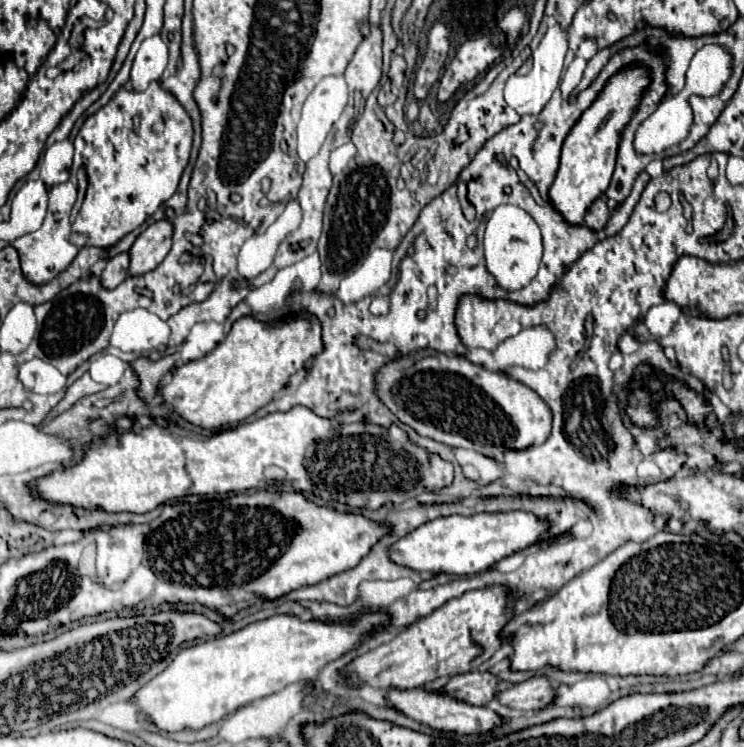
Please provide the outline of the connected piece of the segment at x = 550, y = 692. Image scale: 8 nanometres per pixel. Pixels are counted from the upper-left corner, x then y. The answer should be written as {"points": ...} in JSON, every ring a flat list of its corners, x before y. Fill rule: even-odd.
{"points":[[534,676,496,694,502,706,516,710,542,710,554,700,554,686,546,676]]}

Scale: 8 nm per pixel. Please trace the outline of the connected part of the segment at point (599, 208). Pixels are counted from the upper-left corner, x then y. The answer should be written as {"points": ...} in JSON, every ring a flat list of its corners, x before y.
{"points":[[598,198,586,212,586,226,590,230,602,230,608,222,608,206,602,198]]}

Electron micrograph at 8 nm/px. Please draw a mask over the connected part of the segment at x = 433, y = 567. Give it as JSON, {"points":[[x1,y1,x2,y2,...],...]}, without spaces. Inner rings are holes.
{"points":[[530,512,506,514,474,514,474,516,448,516,426,522,396,540,390,546,390,562,416,570,416,572,446,572,454,576,472,576,488,570,502,558,522,550,538,540,548,530,546,520,538,520]]}

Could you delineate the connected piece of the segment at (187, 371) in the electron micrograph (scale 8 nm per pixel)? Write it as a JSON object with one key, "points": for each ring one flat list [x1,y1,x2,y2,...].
{"points":[[246,316,234,322,226,340,214,352,176,368,170,382,160,386,160,394,190,424,214,430,242,422,266,406,286,386,288,378,318,352,322,352,322,328,316,318,296,318,282,326,266,328]]}

